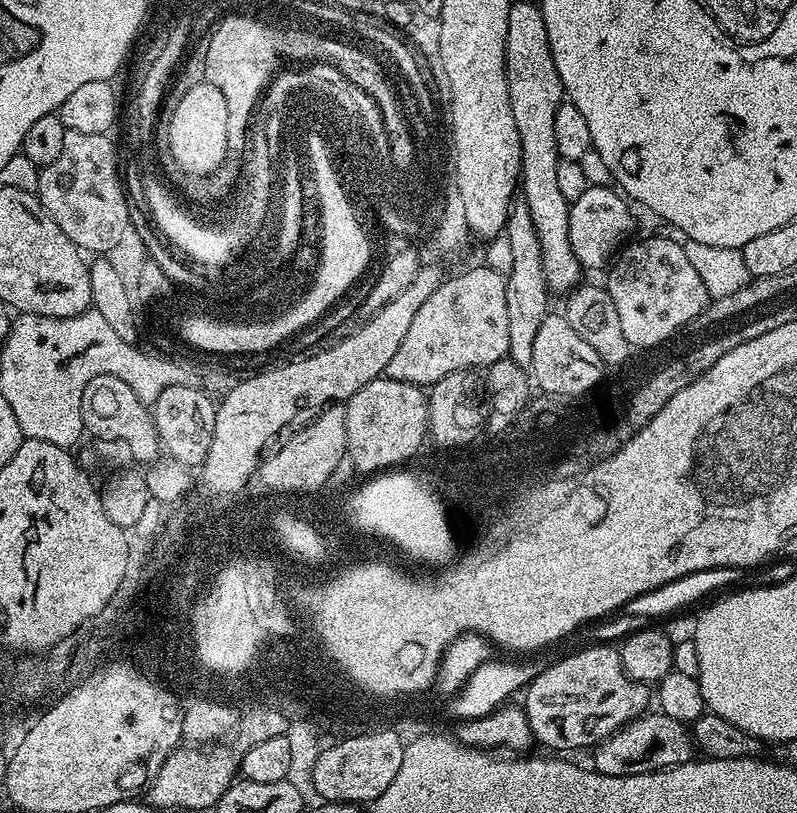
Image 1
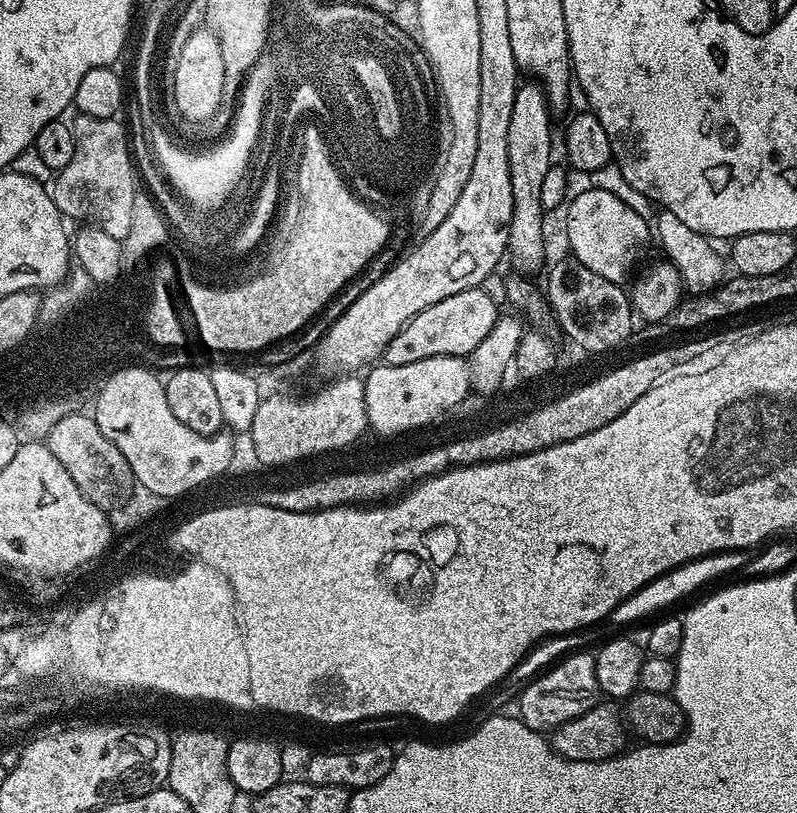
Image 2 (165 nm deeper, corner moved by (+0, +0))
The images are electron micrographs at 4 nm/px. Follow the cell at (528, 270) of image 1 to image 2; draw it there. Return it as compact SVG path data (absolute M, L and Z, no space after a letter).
M535 82L521 83L510 110L510 134L506 134L506 147L510 150L510 190L514 190L514 210L508 231L510 260L521 273L536 272L544 264L544 216L542 206L542 182L546 170L554 166L552 160L552 119L541 85Z

